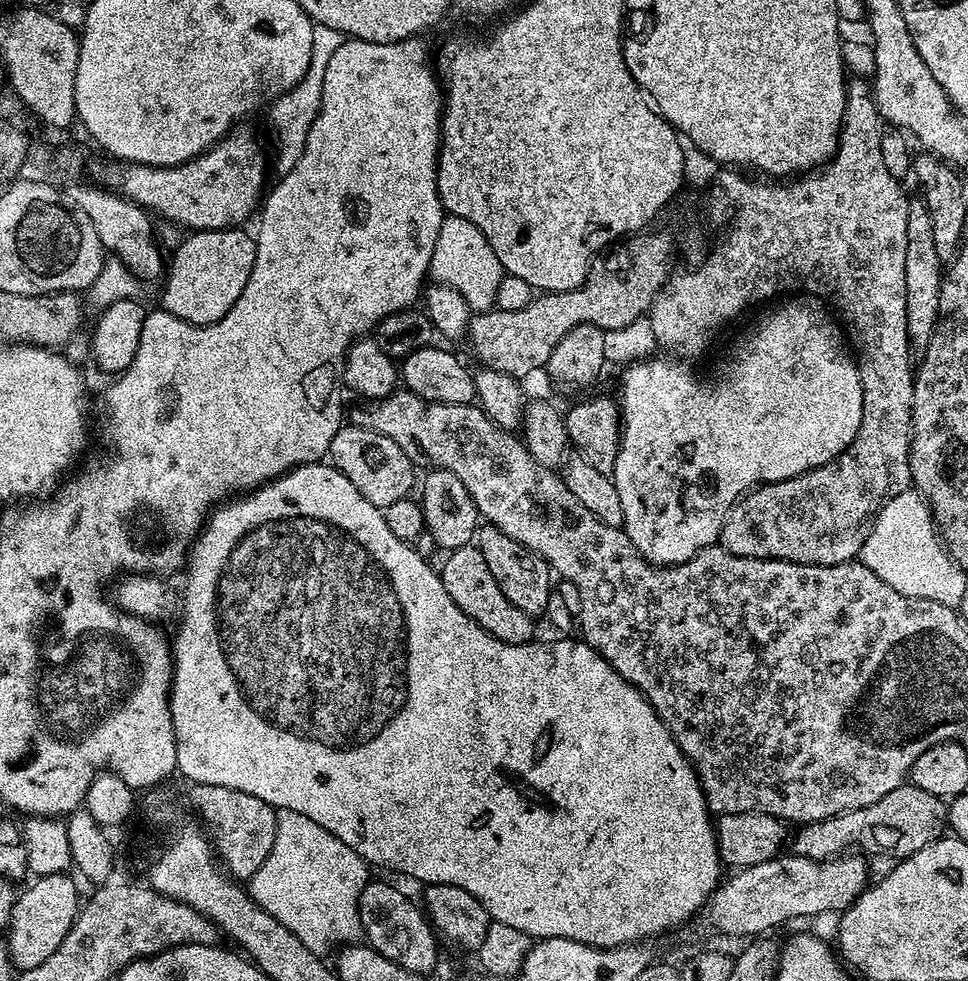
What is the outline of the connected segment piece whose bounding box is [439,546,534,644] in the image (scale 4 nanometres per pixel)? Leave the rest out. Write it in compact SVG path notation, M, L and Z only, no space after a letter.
M479 547L454 548L447 553L444 568L439 569L440 580L446 586L446 594L454 598L458 610L462 610L478 626L482 626L491 636L507 644L527 644L533 639L533 617L527 616L506 594L502 594L502 586L494 582L494 574L490 574L490 566L486 566L486 558L482 558Z

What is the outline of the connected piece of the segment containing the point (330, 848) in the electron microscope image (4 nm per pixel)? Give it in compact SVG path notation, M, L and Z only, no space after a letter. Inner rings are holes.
M281 808L276 814L276 833L274 834L274 846L270 846L270 854L266 862L255 871L248 881L246 890L252 900L266 914L270 914L286 930L290 930L314 955L321 958L327 957L327 952L339 949L341 946L351 946L361 943L364 936L364 927L360 921L360 895L362 890L370 882L370 865L342 838L325 832L322 826L314 822L314 818L306 818L306 814L300 814L298 810ZM324 840L324 852L280 852L282 848L288 848L291 844L320 844Z

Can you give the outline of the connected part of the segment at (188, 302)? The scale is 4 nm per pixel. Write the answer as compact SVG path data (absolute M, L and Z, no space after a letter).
M242 228L201 229L193 231L171 256L162 292L163 309L194 325L210 325L224 317L245 289L256 261L255 239Z

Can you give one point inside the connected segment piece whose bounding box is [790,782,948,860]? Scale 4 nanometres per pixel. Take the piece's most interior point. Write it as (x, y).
(907, 819)

